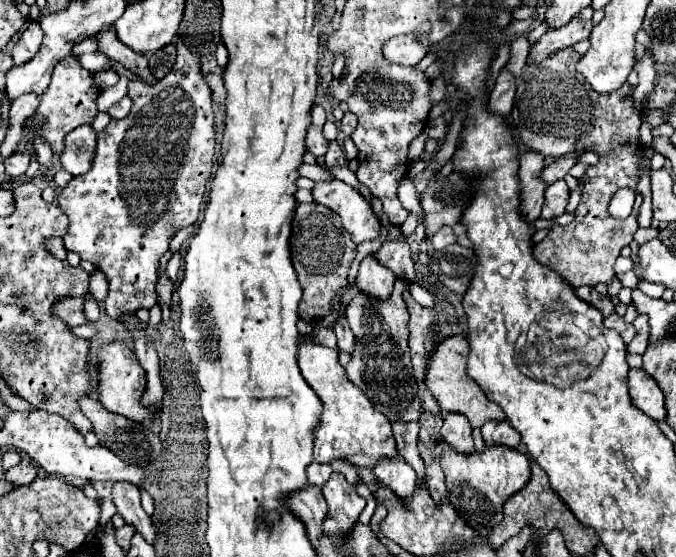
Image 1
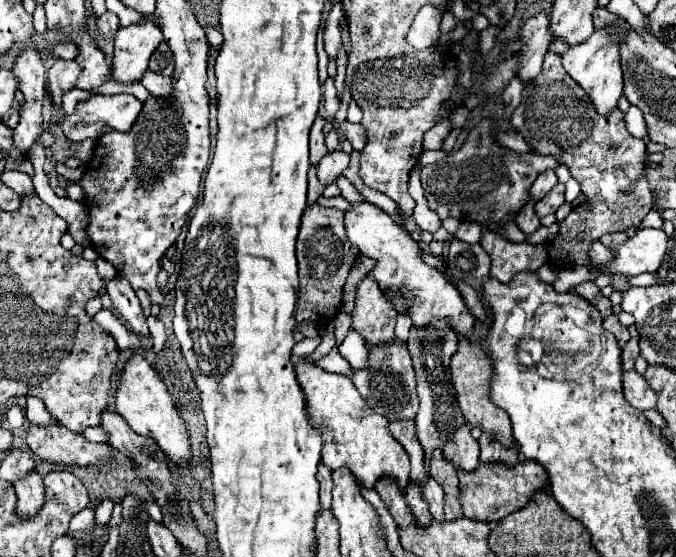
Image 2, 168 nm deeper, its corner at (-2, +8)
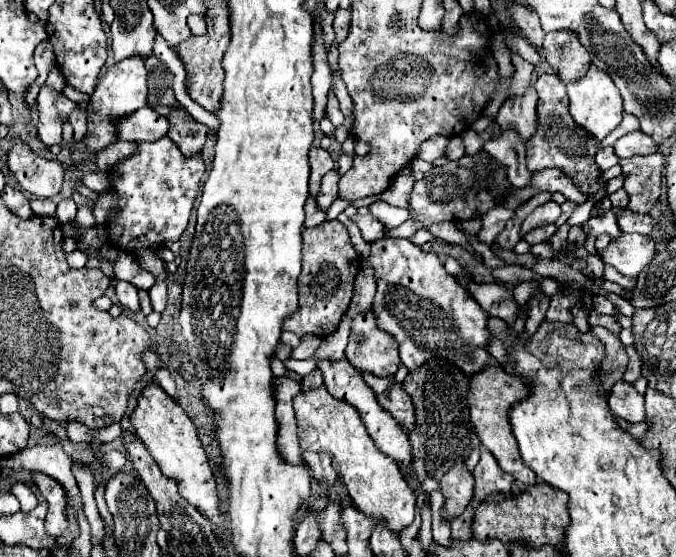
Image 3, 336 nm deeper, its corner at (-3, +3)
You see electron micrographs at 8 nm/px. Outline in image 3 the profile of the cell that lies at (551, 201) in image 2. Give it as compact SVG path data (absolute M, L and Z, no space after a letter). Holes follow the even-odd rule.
M553 200L545 202L543 206L537 206L531 216L527 216L527 220L523 222L523 228L521 228L521 236L525 236L529 230L533 228L539 228L539 226L547 226L547 224L553 224L561 214L561 208L559 204L555 204Z

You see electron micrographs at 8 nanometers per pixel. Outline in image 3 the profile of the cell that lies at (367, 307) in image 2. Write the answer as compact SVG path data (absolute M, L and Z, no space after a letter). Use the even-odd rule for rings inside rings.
M373 310L353 318L345 356L357 370L369 370L375 376L393 376L399 366L397 340L379 328Z

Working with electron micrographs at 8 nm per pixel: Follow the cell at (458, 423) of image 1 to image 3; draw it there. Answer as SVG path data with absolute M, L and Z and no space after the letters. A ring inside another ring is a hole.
M465 462L455 464L441 480L441 494L445 496L445 516L447 520L453 520L455 516L459 516L465 506L469 504L469 500L473 498L473 484L475 484L475 476L471 474L471 470L467 468Z

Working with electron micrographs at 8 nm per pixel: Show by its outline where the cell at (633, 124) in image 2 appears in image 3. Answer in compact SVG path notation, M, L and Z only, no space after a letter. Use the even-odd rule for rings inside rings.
M607 146L599 150L595 156L595 161L602 171L606 171L619 163L620 158L614 153L612 146Z

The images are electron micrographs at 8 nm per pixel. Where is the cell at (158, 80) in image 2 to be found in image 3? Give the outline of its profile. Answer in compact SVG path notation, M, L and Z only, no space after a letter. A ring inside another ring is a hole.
M179 104L175 106L169 106L169 136L171 140L175 140L175 144L179 144L179 148L183 148L183 154L189 156L189 154L195 154L195 152L201 152L203 144L205 144L205 138L207 138L207 132L209 128L201 122L197 122L185 108L181 108Z

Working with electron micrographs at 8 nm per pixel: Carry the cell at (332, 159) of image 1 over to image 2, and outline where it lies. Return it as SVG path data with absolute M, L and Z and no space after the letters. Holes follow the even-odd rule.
M334 151L334 153L328 153L320 165L318 165L318 179L320 183L326 187L330 183L334 183L342 171L348 167L348 161L350 161L350 155L344 153L344 151Z

